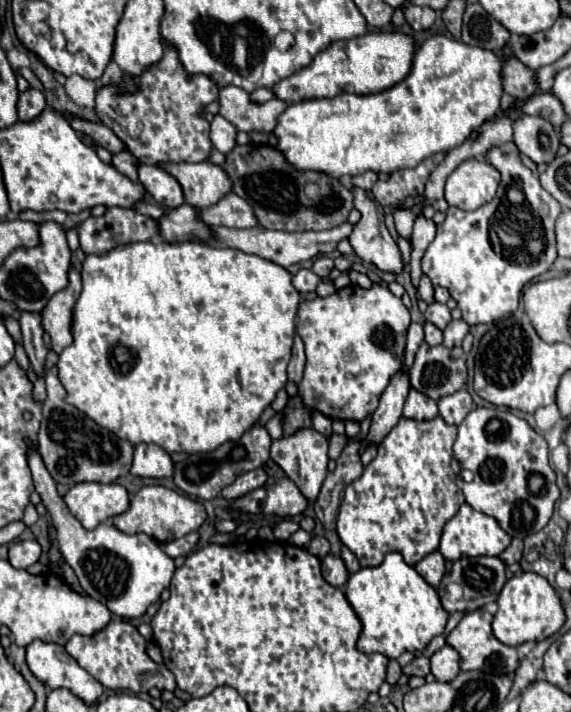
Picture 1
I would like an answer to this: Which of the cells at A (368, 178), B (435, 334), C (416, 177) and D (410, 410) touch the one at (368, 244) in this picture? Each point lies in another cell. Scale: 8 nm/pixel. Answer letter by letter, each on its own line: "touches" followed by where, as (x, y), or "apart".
A: touches (362, 189)
B: apart
C: touches (376, 199)
D: apart

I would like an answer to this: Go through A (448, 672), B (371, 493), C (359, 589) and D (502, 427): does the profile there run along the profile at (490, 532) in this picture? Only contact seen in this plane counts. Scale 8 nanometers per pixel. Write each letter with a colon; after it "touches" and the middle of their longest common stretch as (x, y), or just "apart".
A: apart
B: touches (446, 522)
C: apart
D: touches (490, 516)

